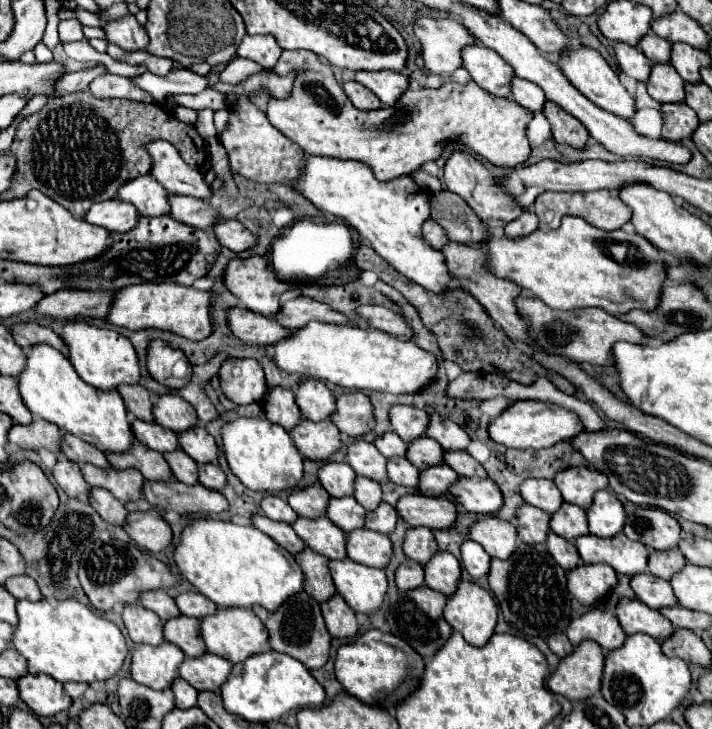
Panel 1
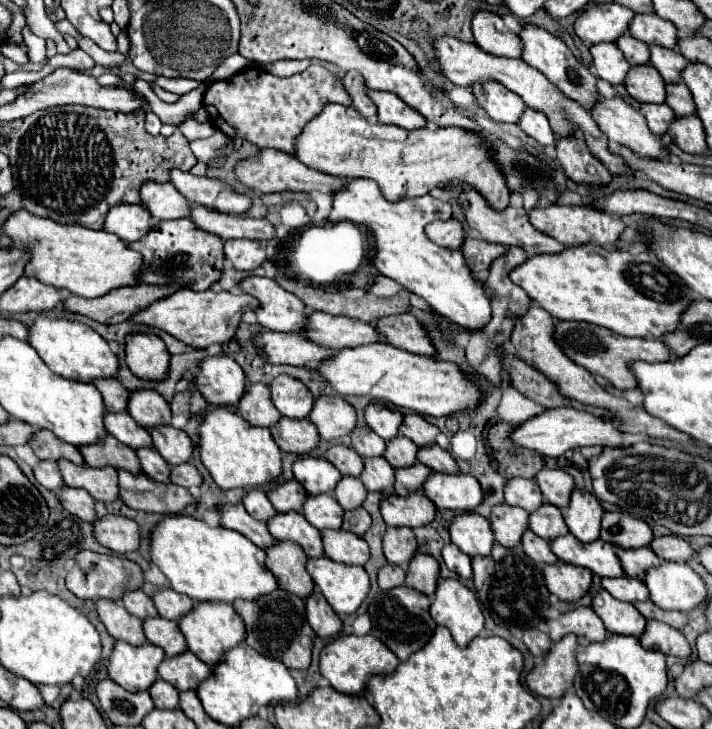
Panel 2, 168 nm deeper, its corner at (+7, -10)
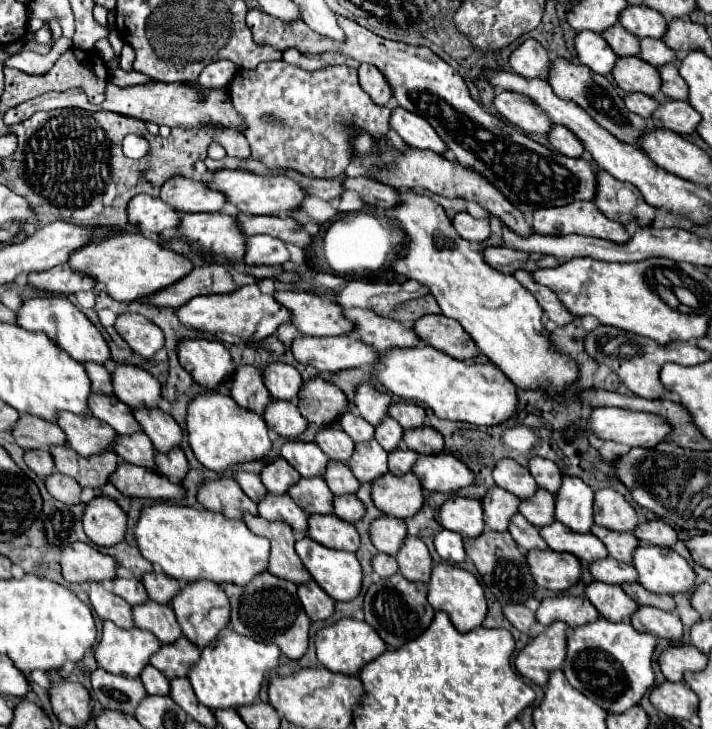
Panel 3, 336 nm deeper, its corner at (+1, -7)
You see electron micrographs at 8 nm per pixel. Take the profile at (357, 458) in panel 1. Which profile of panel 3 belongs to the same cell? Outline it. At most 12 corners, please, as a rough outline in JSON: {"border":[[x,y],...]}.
{"border":[[335,427],[321,429],[315,443],[329,459],[347,463],[353,439]]}

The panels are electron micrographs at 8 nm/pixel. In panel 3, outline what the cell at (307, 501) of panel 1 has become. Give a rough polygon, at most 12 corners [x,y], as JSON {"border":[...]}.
{"border":[[283,459],[269,463],[261,481],[273,495],[289,493],[301,477]]}

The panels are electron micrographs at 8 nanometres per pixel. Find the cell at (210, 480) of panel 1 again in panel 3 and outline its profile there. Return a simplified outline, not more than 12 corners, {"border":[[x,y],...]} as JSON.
{"border":[[179,447],[157,453],[159,471],[173,483],[181,483],[189,461]]}

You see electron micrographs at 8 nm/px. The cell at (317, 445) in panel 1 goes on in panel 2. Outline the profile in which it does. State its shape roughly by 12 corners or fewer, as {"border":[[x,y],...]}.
{"border":[[281,416],[269,430],[283,452],[301,456],[319,444],[309,418]]}

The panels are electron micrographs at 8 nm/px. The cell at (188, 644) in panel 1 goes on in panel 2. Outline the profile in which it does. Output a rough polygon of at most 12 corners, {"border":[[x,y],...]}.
{"border":[[145,618],[145,638],[167,656],[187,650],[177,622]]}

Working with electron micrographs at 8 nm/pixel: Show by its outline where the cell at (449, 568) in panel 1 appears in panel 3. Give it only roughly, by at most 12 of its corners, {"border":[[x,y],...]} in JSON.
{"border":[[407,535],[397,563],[407,581],[427,585],[433,559],[419,537]]}

